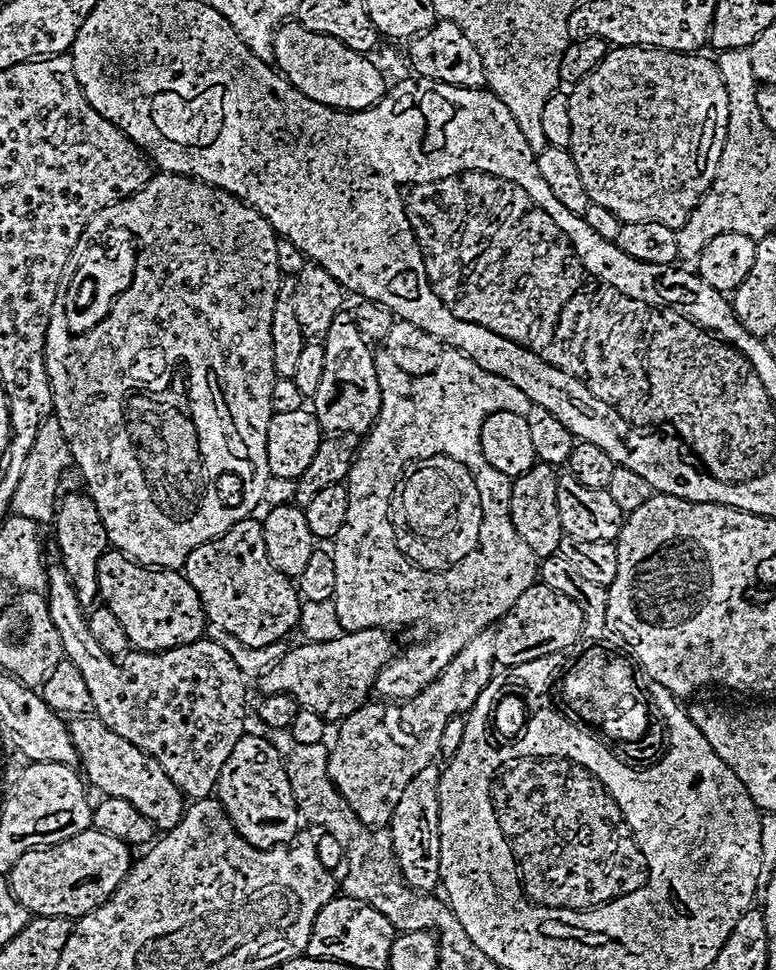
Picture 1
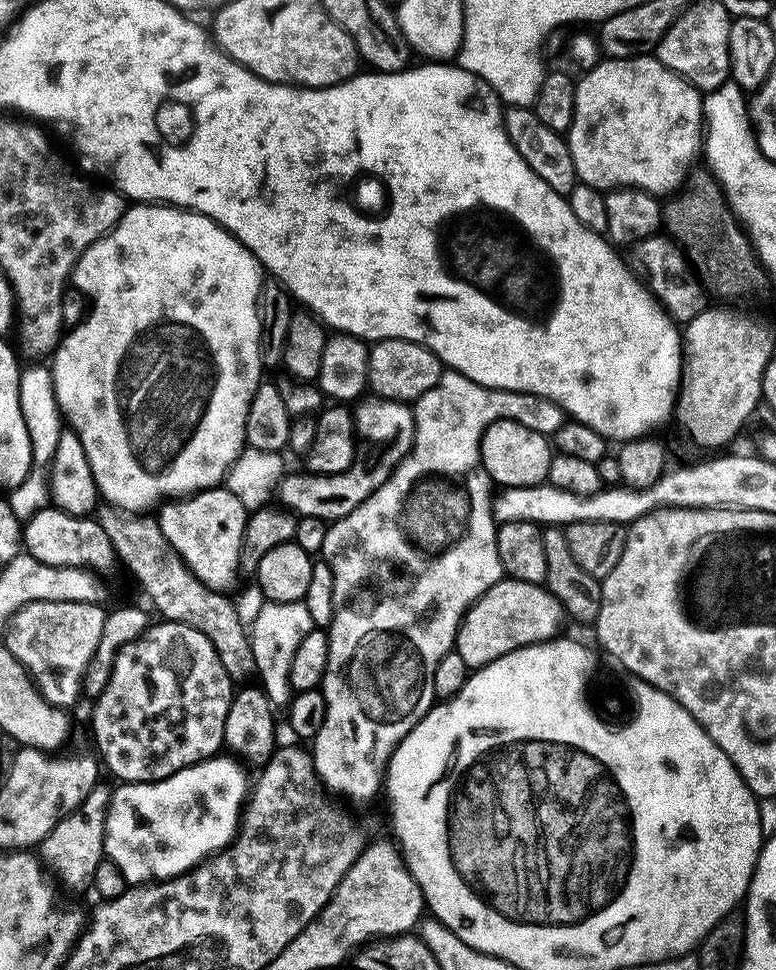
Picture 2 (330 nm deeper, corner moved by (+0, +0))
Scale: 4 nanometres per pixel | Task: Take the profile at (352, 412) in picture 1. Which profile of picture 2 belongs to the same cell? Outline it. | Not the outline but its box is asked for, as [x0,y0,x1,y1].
[278,398,416,521]

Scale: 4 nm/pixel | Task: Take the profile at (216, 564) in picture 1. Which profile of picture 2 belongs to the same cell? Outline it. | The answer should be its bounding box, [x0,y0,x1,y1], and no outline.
[158,486,249,590]

